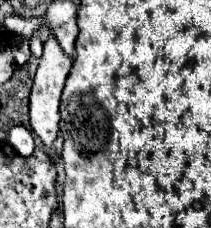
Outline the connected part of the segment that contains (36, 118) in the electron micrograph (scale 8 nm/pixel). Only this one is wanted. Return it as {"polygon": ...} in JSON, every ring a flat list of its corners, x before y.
{"polygon":[[51,36,45,42,43,56,39,60,39,68,37,68,37,74,33,78,31,112,29,112,29,116,31,116,31,128,33,128,33,132,39,136,39,140,47,148,53,148,53,142,55,142,55,138,59,134,59,100,61,100,61,90,65,86,65,78,67,78,71,66,73,66,73,60,63,54,63,50,59,48,57,40]]}

